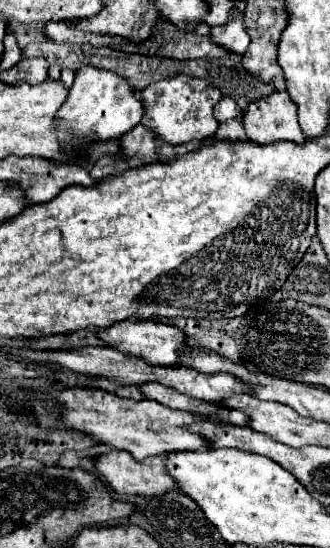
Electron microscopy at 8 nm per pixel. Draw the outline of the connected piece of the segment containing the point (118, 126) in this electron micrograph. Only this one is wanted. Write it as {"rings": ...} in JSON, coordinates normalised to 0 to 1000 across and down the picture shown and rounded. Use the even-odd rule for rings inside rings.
{"rings":[[[248,122],[230,133],[224,155],[206,166],[194,192],[170,206],[170,250],[188,261],[188,276],[212,297],[261,290],[273,261],[364,254],[376,243],[406,235],[436,210],[436,195],[412,170],[394,162],[376,141],[358,141],[345,130],[315,130],[291,122]]]}

